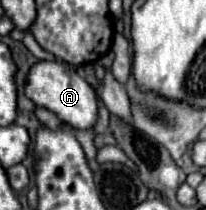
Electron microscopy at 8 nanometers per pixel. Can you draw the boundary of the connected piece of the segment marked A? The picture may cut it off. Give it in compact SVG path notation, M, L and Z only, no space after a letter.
M39 61L31 71L29 71L29 81L25 87L25 93L37 107L45 107L53 111L63 123L71 125L77 131L93 129L99 119L99 105L97 105L97 93L95 89L77 75L75 69L71 69L67 63L55 61Z

